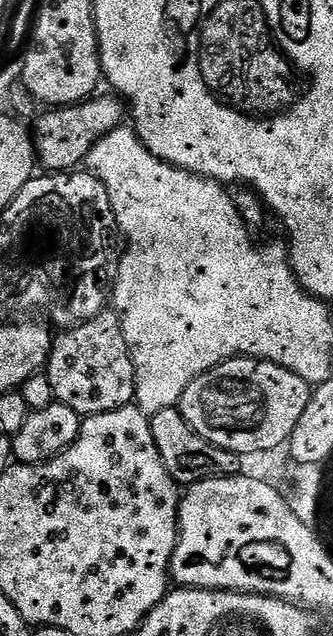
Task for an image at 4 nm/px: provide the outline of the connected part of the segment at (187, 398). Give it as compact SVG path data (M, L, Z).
M235 356L194 378L194 382L186 386L178 407L188 425L202 434L206 442L240 457L287 445L313 391L313 385L274 362Z

